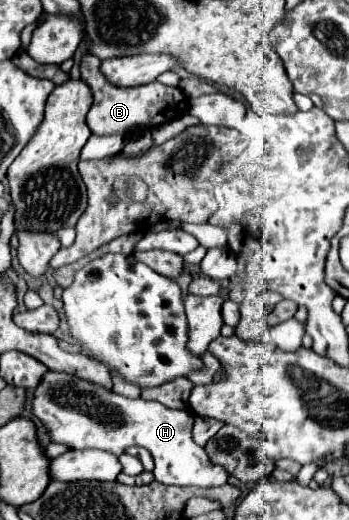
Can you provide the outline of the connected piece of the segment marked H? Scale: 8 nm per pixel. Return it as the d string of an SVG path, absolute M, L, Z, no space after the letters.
M46 371L32 395L32 415L48 429L52 443L62 443L68 449L102 449L120 457L130 445L140 445L152 453L154 477L164 485L196 485L214 487L224 485L228 473L210 463L204 447L192 441L194 417L182 409L170 409L158 401L146 401L142 397L128 399L78 379L78 375L66 375L66 371Z

